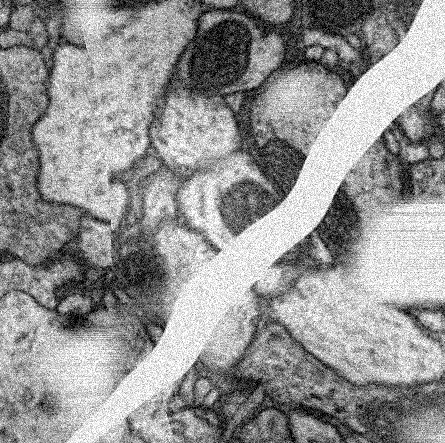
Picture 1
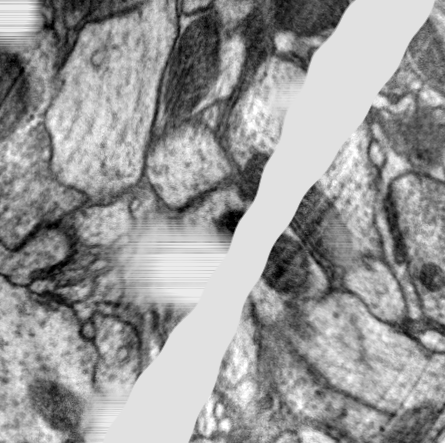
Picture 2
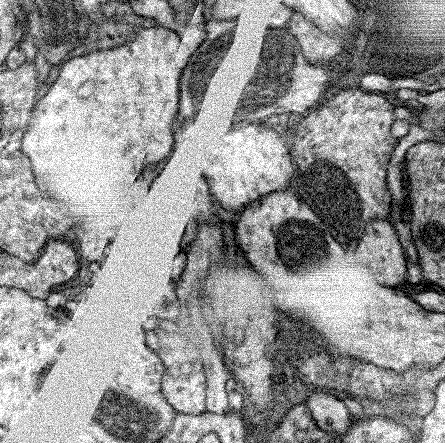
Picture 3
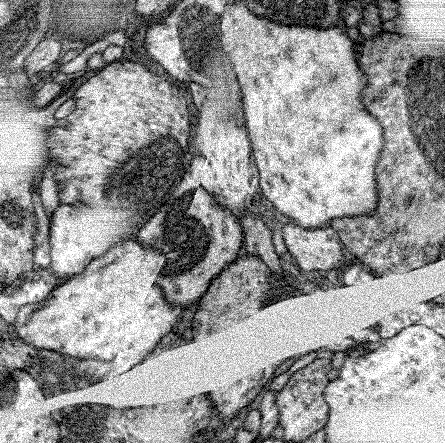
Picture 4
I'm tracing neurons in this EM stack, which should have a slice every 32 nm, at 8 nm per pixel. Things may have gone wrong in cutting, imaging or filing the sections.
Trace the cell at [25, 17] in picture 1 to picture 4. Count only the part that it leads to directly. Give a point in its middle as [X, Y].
[389, 9]

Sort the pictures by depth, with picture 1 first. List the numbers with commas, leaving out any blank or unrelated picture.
1, 4, 2, 3

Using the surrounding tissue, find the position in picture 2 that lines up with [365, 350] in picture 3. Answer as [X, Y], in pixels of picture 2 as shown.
[362, 388]

